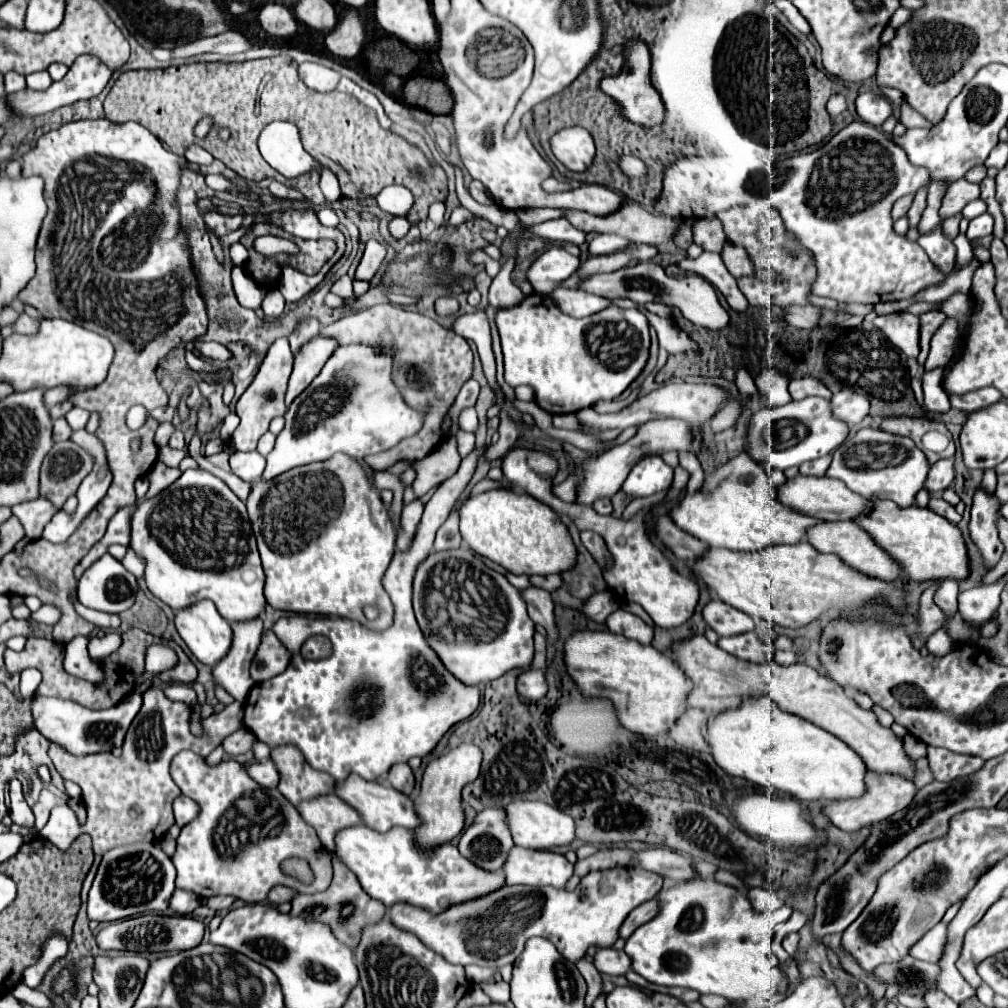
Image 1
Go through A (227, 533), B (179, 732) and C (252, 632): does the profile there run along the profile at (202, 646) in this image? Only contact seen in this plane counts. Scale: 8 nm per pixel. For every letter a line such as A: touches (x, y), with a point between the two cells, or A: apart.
A: touches (215, 609)
B: apart
C: touches (229, 648)

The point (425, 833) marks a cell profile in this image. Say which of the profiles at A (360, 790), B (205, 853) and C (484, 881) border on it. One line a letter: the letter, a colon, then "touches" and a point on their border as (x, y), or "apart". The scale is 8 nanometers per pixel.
A: touches (417, 814)
B: apart
C: touches (426, 847)

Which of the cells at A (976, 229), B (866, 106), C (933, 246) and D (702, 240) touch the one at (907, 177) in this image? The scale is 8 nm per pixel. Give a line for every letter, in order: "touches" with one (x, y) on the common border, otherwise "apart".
A: apart
B: touches (869, 123)
C: touches (921, 247)
D: touches (707, 217)

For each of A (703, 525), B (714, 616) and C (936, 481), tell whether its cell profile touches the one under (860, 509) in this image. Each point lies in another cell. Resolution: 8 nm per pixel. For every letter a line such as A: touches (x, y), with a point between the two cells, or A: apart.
A: touches (795, 509)
B: apart
C: apart

